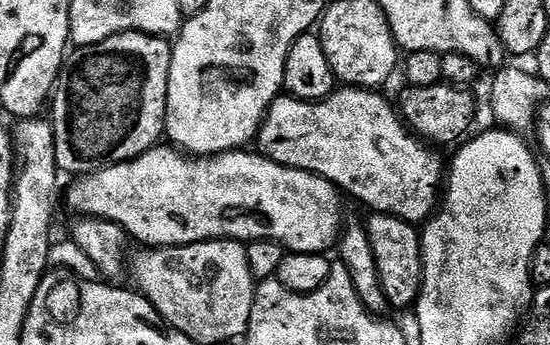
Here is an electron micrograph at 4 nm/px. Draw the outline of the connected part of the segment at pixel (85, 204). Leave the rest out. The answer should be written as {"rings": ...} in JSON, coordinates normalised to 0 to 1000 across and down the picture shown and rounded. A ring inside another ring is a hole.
{"rings":[[[302,420],[282,423],[233,470],[189,481],[167,504],[142,513],[122,562],[127,603],[147,626],[216,652],[229,681],[260,701],[253,707],[267,719],[422,693],[444,707],[505,701],[516,728],[531,736],[593,739],[595,722],[618,699],[627,617],[616,600],[618,554],[598,522],[564,504],[560,493],[513,481],[469,441],[447,446],[451,438],[442,429],[376,455],[349,452]]]}

